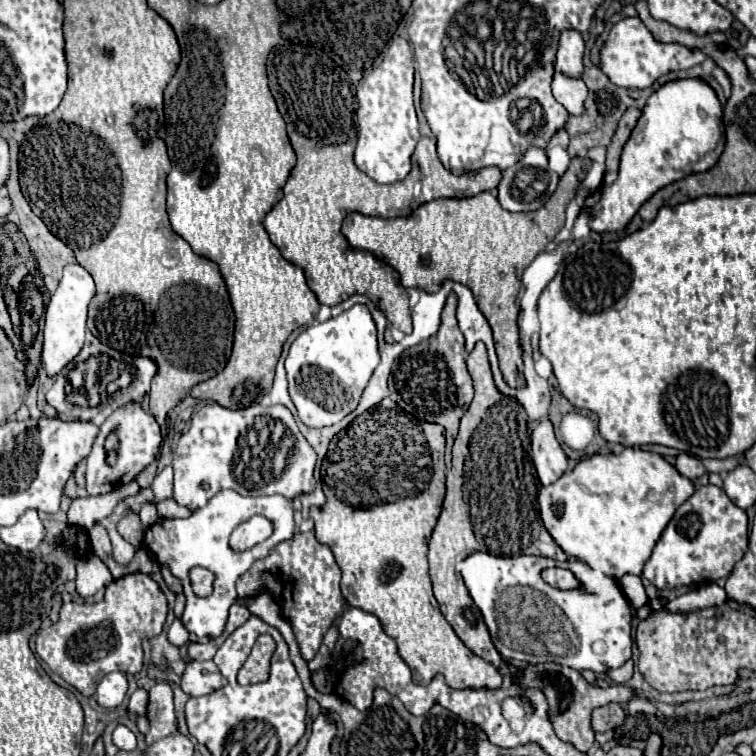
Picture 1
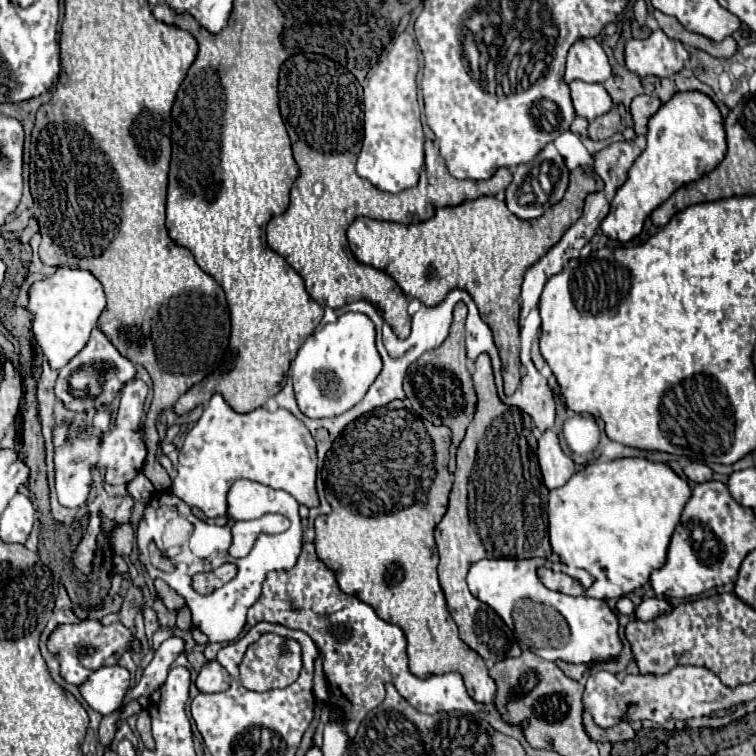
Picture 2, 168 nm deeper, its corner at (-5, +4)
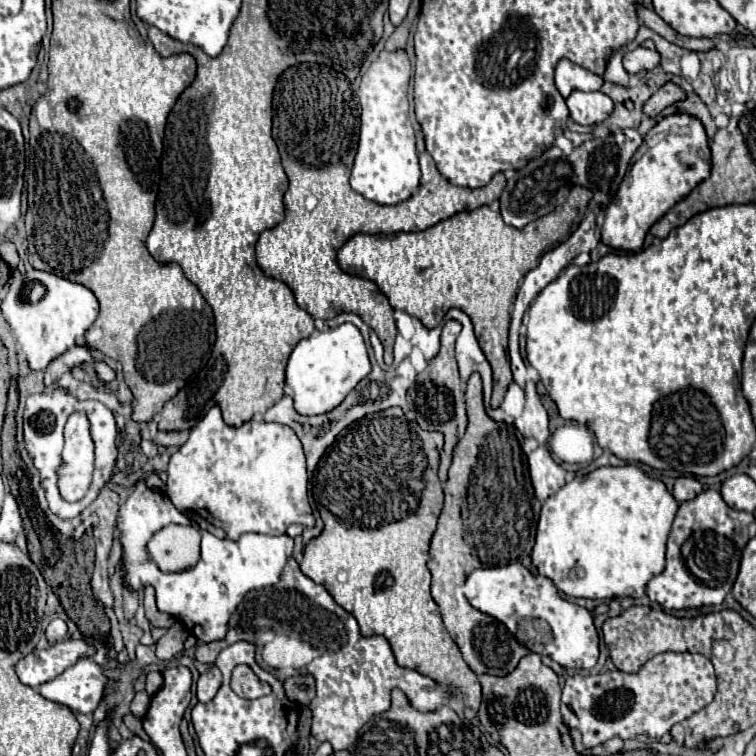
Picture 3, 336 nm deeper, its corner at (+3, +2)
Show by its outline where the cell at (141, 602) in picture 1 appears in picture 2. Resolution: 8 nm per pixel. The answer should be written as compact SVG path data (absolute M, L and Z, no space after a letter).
M83 620L71 626L59 626L49 636L47 648L59 656L59 672L63 680L77 686L81 684L81 680L85 680L85 676L91 676L97 668L115 664L127 648L139 648L139 642L121 622L115 622L111 626L101 626L97 620Z

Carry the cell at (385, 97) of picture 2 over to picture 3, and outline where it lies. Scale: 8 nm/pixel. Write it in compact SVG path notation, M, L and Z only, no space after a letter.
M383 50L365 72L357 90L361 104L361 134L351 172L351 188L377 204L399 204L419 186L415 132L407 116L409 76L411 66L405 50Z

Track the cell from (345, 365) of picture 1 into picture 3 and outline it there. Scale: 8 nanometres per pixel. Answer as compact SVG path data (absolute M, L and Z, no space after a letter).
M345 322L325 332L315 330L309 338L301 340L291 352L285 382L293 392L295 410L303 416L315 416L337 408L345 400L345 396L357 386L357 382L369 372L371 362L367 358L363 336L355 324Z

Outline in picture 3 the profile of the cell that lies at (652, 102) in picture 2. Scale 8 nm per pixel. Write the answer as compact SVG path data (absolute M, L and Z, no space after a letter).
M665 84L663 88L659 88L651 98L649 98L649 102L645 102L645 116L649 116L649 118L655 118L665 106L669 106L669 104L673 104L673 102L677 102L677 100L683 100L685 98L685 92L679 88L679 86L675 86L675 84Z

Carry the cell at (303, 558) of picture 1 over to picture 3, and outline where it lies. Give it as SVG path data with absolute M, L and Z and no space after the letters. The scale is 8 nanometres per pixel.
M289 558L283 576L275 586L249 592L245 598L245 604L241 604L229 620L227 636L219 642L197 644L195 660L211 666L223 648L239 640L251 640L261 648L277 636L277 628L279 632L301 634L301 640L321 650L321 654L309 664L309 672L313 672L317 684L317 696L309 704L313 710L311 734L319 742L331 742L335 752L355 744L359 728L375 714L375 708L387 710L391 688L401 688L411 706L423 714L439 710L449 702L451 694L457 694L453 686L439 684L415 670L401 668L395 662L385 636L361 636L353 614L343 610L321 584L315 584L305 576L295 558Z

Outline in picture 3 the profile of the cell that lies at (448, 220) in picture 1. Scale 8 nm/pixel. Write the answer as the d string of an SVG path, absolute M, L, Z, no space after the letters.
M563 204L545 218L539 218L537 222L531 222L529 226L517 230L513 226L507 226L499 212L491 210L489 206L479 206L475 210L463 210L443 222L437 222L435 226L421 230L421 232L397 232L397 234L355 234L351 236L339 250L339 266L347 274L355 274L367 280L373 280L389 298L391 306L397 310L405 310L411 316L419 318L427 328L435 328L443 314L449 308L461 308L473 322L475 334L479 340L479 346L483 354L487 356L491 368L493 368L493 398L491 406L497 408L503 402L503 396L507 392L511 376L509 356L507 356L507 336L509 336L509 318L511 318L511 306L513 296L519 288L519 282L523 276L535 268L545 252L549 252L555 242L561 244L581 222L581 212L573 208L571 204Z

